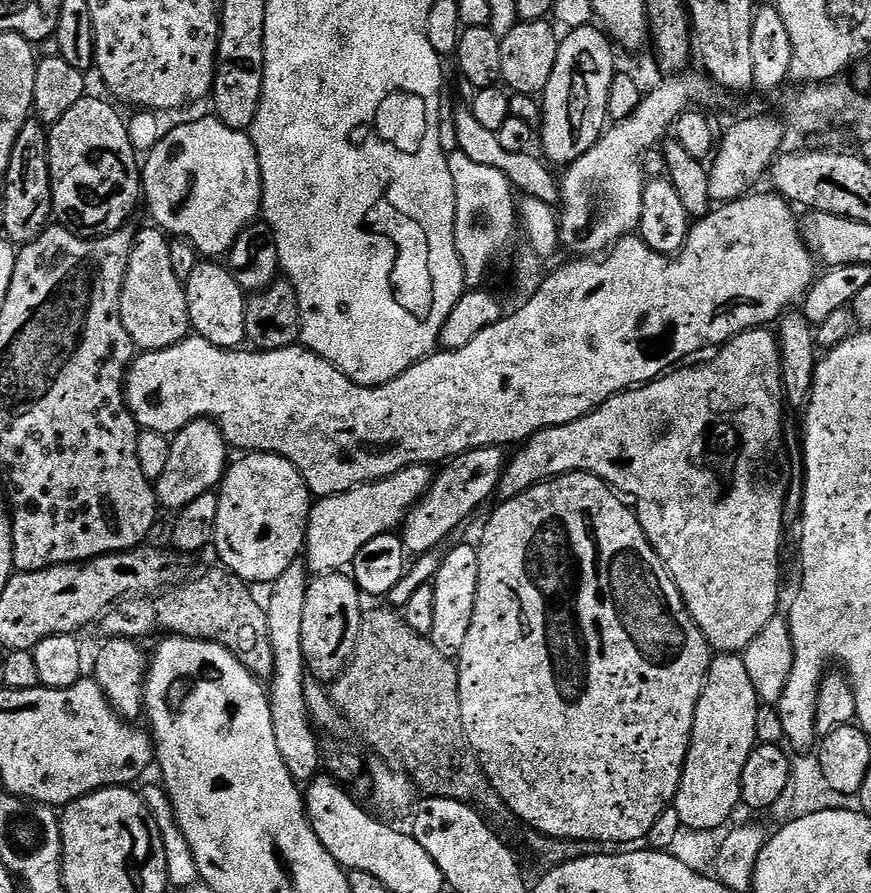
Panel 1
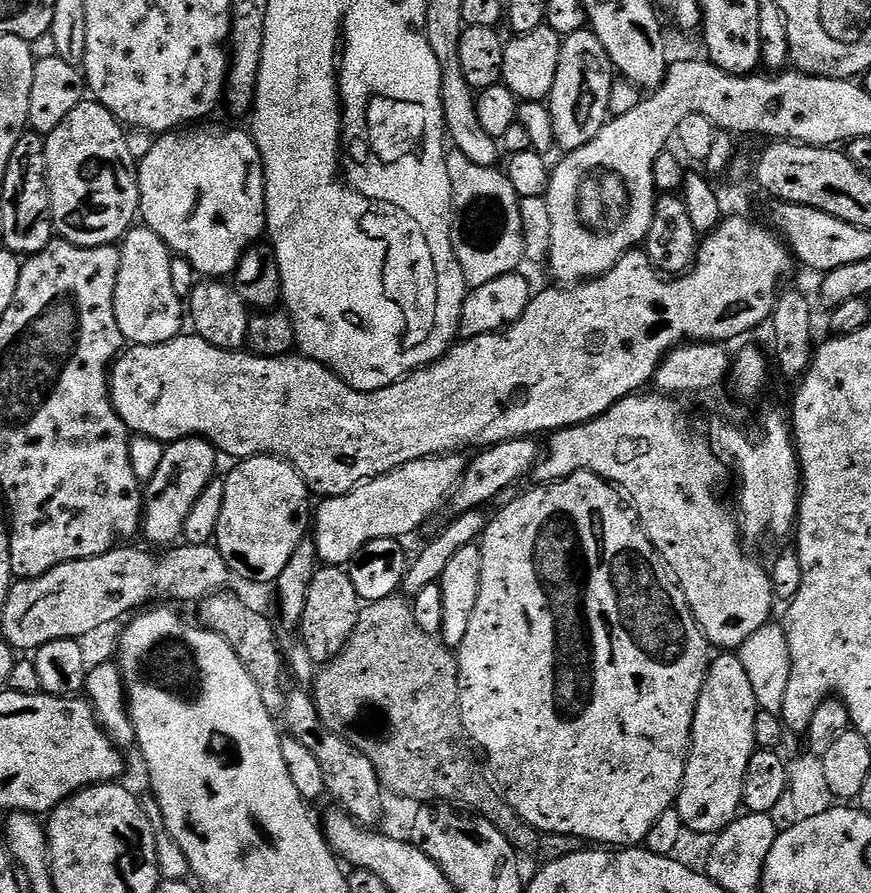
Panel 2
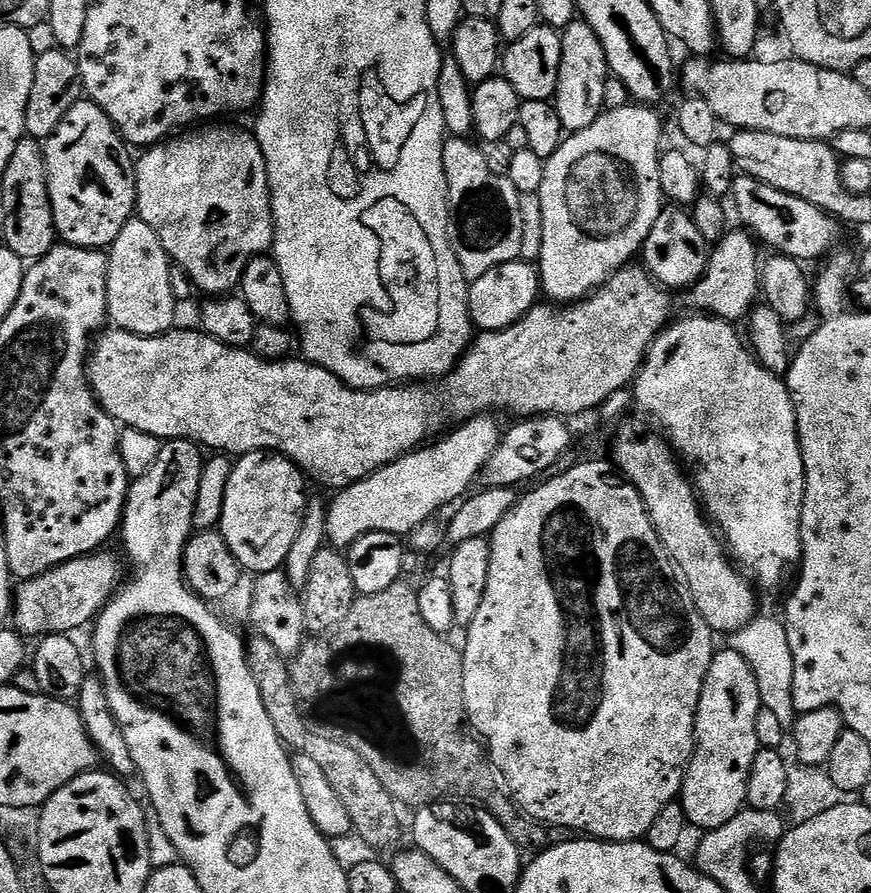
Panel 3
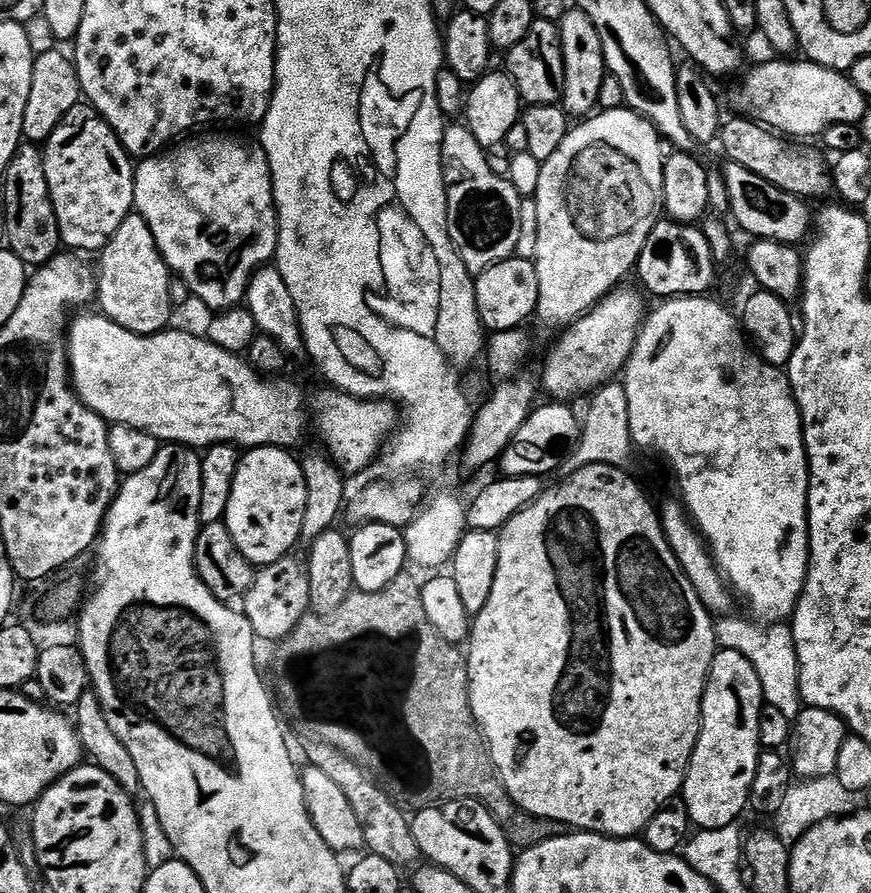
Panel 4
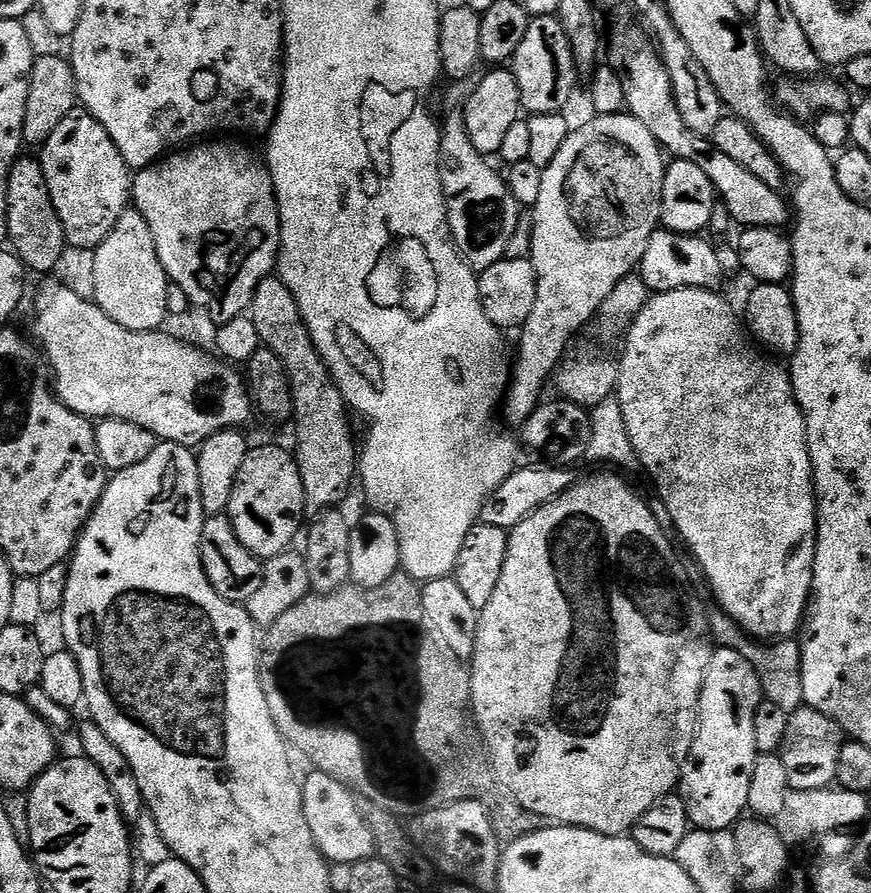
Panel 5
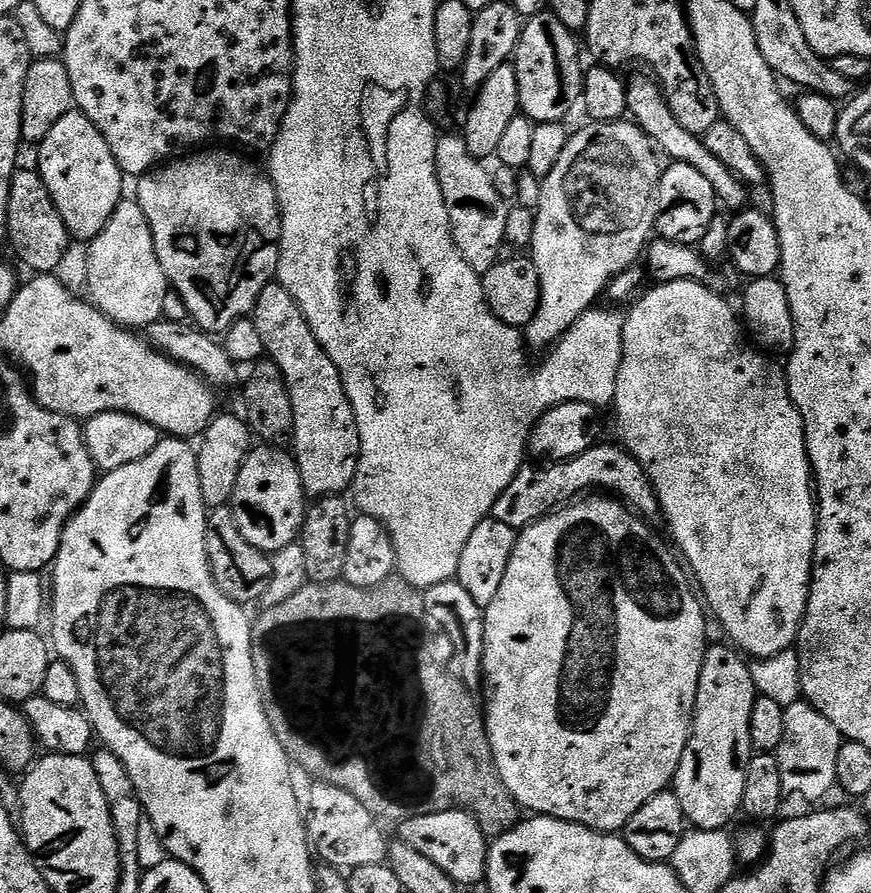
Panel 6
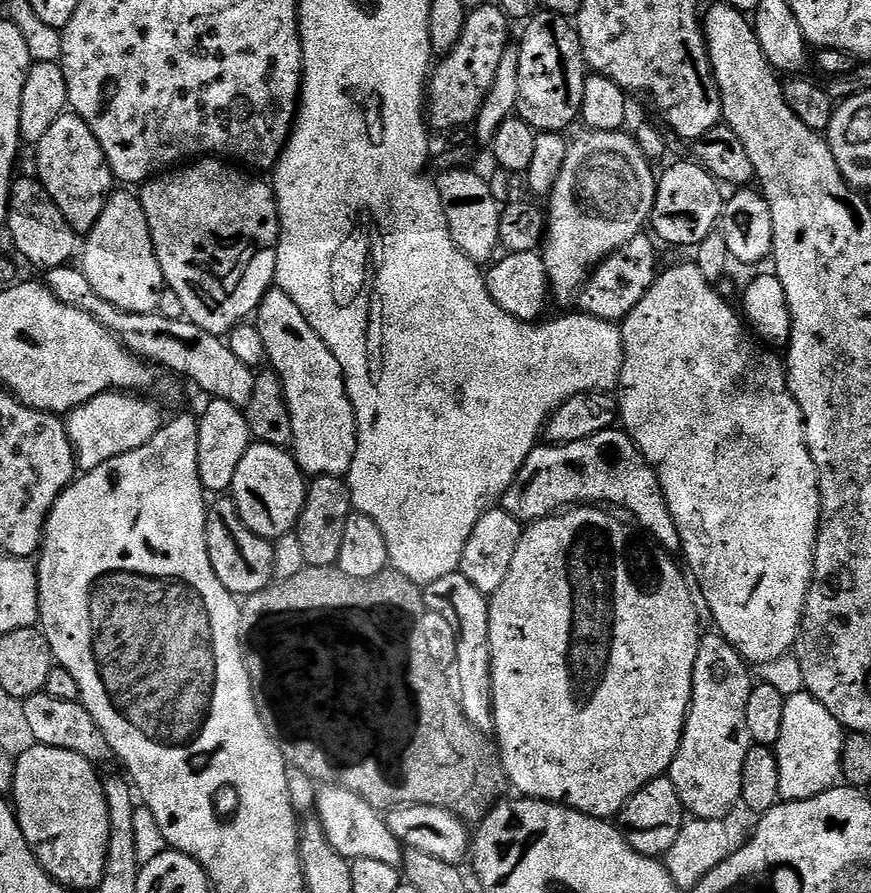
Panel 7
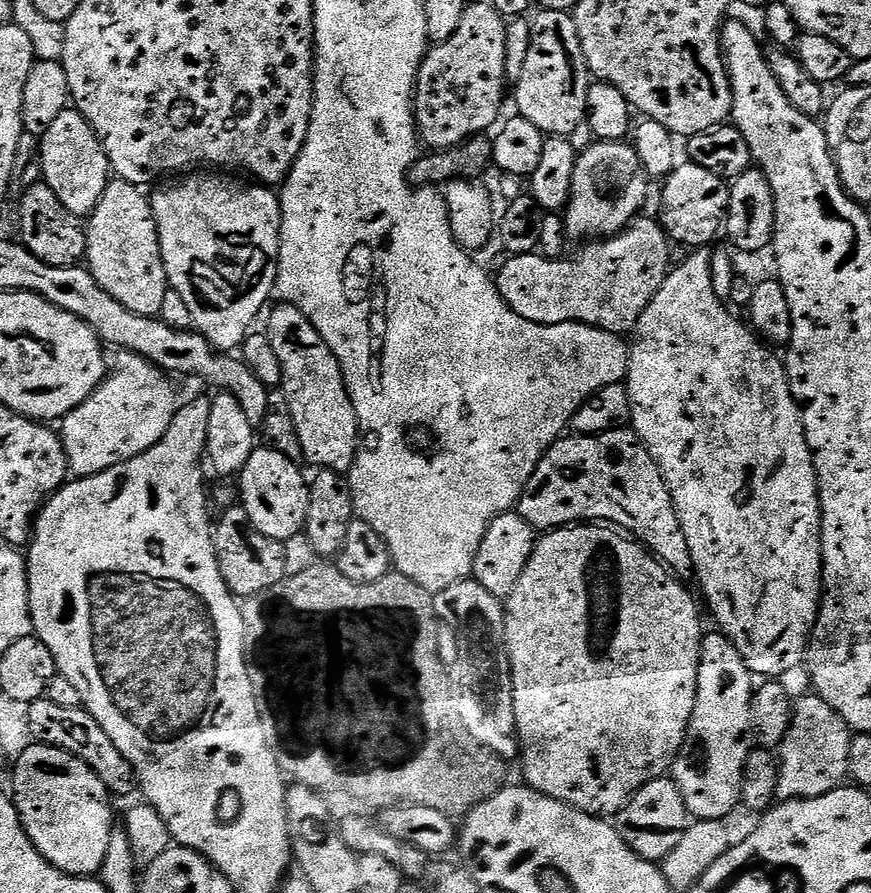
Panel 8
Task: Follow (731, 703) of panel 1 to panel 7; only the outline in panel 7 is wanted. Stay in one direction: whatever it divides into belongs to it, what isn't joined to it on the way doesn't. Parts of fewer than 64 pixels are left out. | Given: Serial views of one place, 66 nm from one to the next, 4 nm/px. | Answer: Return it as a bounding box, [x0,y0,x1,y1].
[670,634,754,822]

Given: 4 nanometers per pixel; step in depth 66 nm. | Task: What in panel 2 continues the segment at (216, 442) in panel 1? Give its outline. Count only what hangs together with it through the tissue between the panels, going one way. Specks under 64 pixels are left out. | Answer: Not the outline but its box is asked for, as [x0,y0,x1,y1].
[142,436,218,546]

